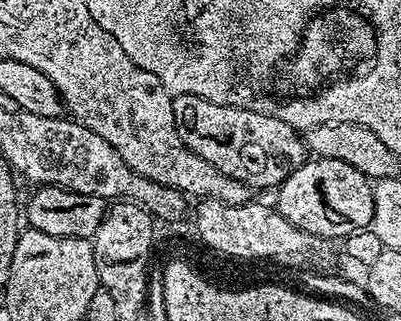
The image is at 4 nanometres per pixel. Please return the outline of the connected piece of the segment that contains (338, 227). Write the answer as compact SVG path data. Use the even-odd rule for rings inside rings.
M319 157L307 160L280 183L277 192L277 213L323 240L341 240L357 230L372 227L375 212L373 182L366 174L359 172L359 168L343 164L343 160Z

